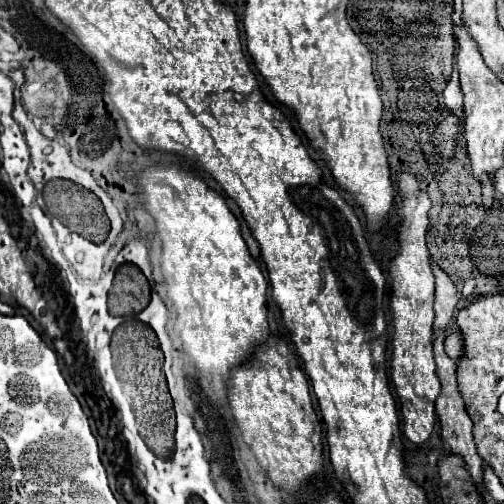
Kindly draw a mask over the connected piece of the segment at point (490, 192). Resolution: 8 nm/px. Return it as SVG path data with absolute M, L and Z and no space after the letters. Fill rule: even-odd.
M485 174L481 180L485 180L485 182L481 182L481 188L483 188L483 206L489 208L489 206L493 204L493 200L497 198L497 192L495 192L495 188L491 186L491 178L487 178L487 174Z

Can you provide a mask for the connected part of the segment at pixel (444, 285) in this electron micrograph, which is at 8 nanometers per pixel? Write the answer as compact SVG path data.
M433 264L433 274L437 282L437 294L435 294L435 326L445 328L449 318L453 316L455 304L457 304L457 290L455 284L447 278L447 274Z

